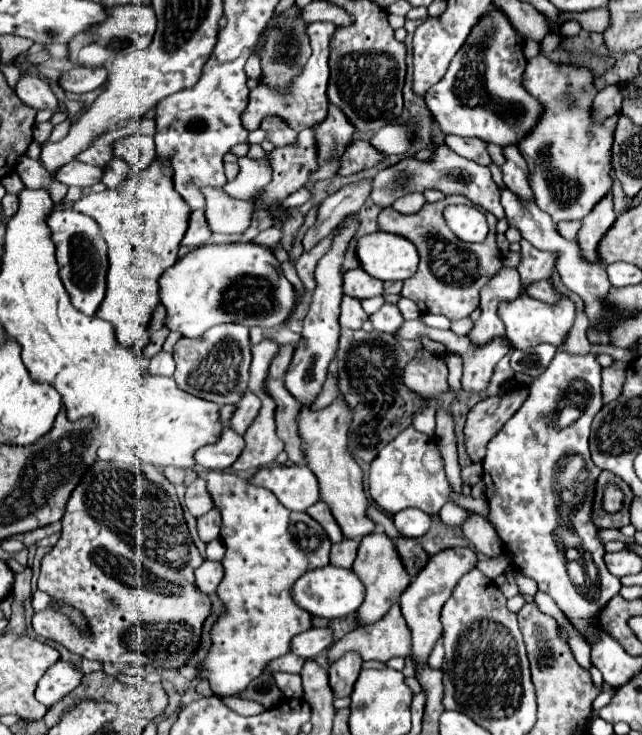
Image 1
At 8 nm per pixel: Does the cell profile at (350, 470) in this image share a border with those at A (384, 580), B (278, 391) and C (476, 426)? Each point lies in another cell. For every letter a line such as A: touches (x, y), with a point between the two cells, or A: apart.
A: touches (366, 534)
B: touches (300, 437)
C: apart

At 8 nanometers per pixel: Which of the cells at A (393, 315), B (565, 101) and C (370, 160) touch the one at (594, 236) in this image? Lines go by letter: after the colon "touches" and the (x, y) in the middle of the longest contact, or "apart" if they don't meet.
A: apart
B: touches (595, 205)
C: apart

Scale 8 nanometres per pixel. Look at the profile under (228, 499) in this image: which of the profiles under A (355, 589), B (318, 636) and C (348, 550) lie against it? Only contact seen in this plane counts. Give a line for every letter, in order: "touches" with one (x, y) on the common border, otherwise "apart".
A: touches (295, 581)
B: touches (296, 635)
C: touches (329, 553)

